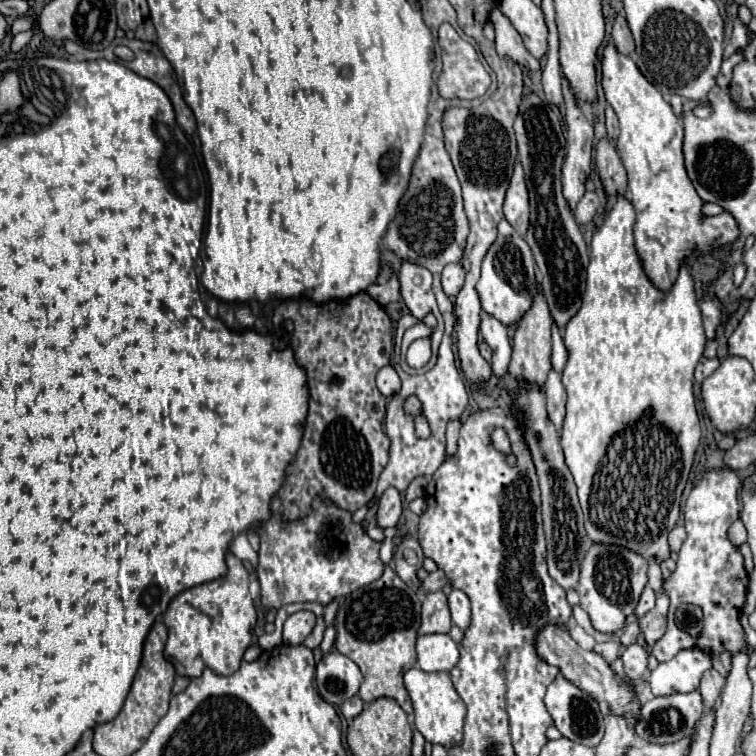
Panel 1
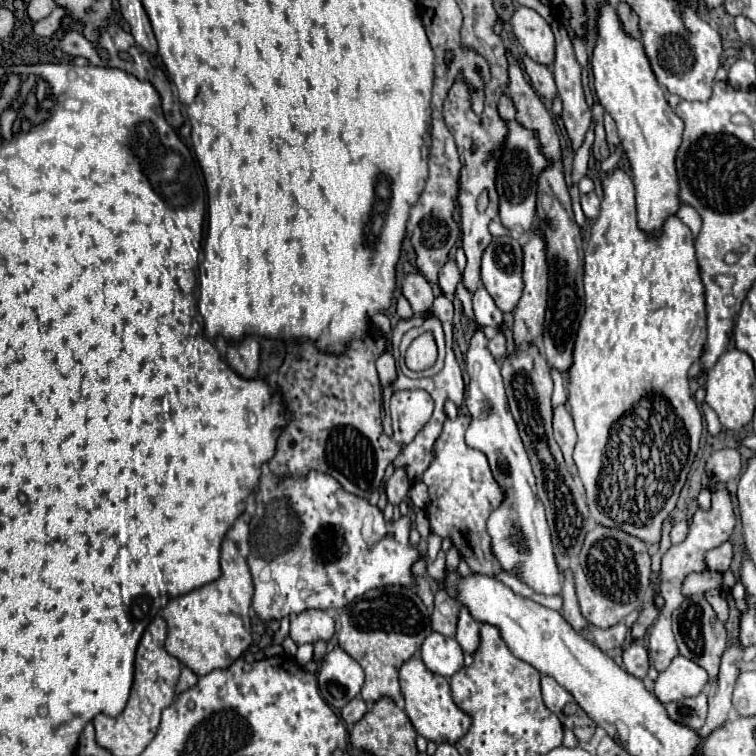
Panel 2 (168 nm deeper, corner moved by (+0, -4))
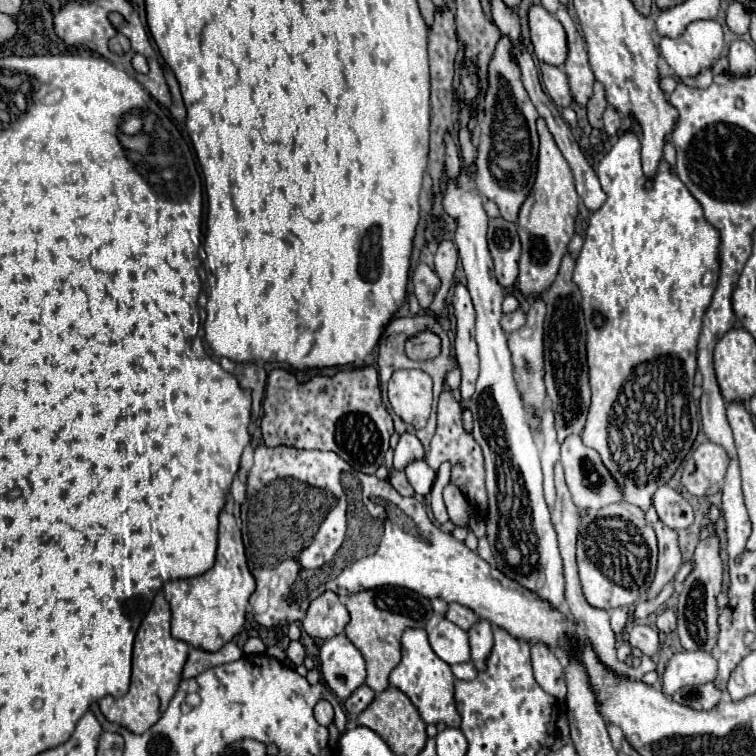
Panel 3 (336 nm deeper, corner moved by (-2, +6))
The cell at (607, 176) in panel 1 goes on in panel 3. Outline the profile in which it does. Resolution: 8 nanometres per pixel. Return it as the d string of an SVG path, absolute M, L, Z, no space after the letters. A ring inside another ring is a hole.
M594 82L594 94L586 106L588 108L588 120L592 126L602 128L602 112L606 110L606 106L608 106L608 102L604 96L604 86L600 82Z

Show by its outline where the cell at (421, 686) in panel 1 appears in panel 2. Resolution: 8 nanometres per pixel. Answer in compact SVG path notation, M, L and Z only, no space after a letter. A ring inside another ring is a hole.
M410 658L408 662L402 664L400 688L402 688L404 700L406 700L406 714L412 722L412 726L416 728L416 732L420 736L424 736L426 740L432 740L436 744L442 744L442 742L454 744L470 728L470 714L466 714L464 710L460 710L454 704L448 680L430 672L420 658Z

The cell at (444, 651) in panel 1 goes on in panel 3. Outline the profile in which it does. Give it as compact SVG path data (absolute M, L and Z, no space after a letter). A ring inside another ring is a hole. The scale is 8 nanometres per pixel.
M442 618L438 626L428 634L432 650L450 666L468 662L470 660L470 642L468 632L452 624L450 620Z

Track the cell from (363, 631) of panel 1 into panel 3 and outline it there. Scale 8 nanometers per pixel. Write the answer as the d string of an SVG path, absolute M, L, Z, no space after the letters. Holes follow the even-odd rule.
M376 588L376 590L364 590L358 594L350 594L346 598L346 608L352 616L350 624L346 626L348 640L360 650L360 654L366 660L366 684L382 692L388 688L388 676L394 670L394 666L400 662L400 638L406 628L420 628L426 624L426 620L432 616L430 602L406 588Z

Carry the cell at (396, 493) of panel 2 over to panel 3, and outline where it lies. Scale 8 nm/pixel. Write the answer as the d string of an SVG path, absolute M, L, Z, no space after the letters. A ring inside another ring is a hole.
M404 432L400 436L398 446L394 448L394 468L396 470L404 470L408 462L418 460L418 458L424 458L424 446L416 438L416 434Z

